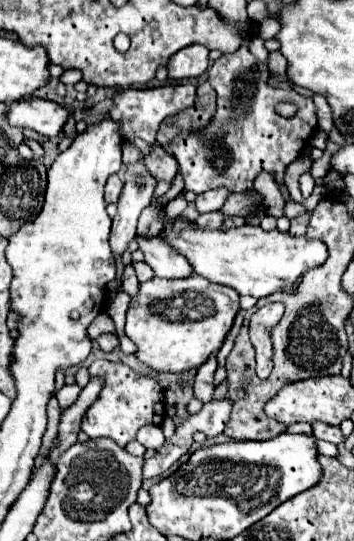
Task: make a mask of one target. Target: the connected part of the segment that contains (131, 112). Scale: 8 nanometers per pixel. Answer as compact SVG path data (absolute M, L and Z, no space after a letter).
M176 84L176 86L158 86L158 88L144 88L144 90L136 90L136 88L126 88L120 90L112 96L114 106L110 108L110 118L114 122L120 124L120 134L124 140L134 140L134 138L142 138L146 142L154 142L156 140L156 132L158 126L162 124L164 118L192 106L196 96L196 86L194 84Z

